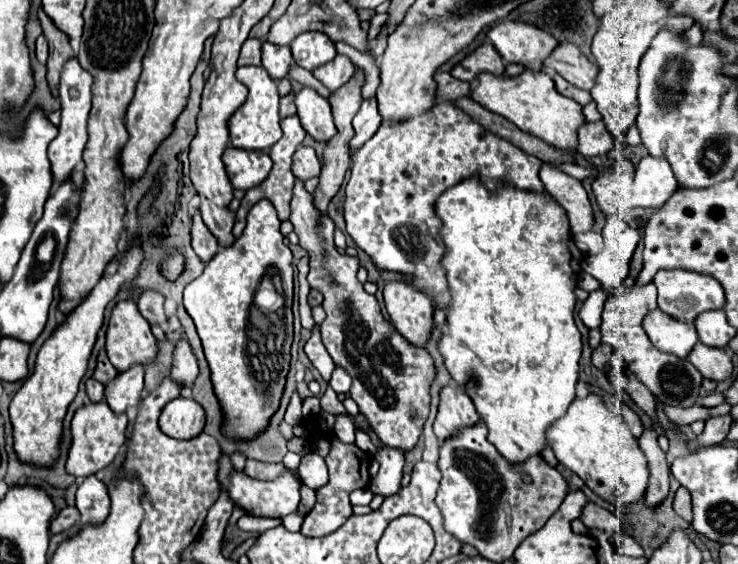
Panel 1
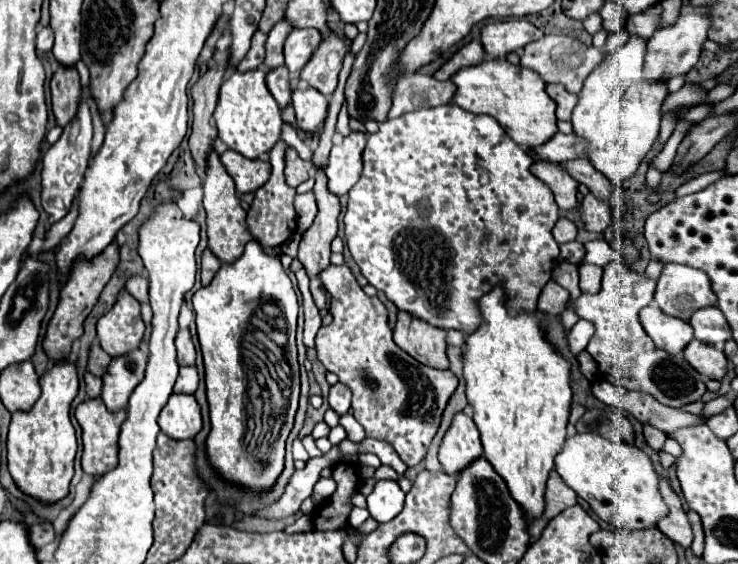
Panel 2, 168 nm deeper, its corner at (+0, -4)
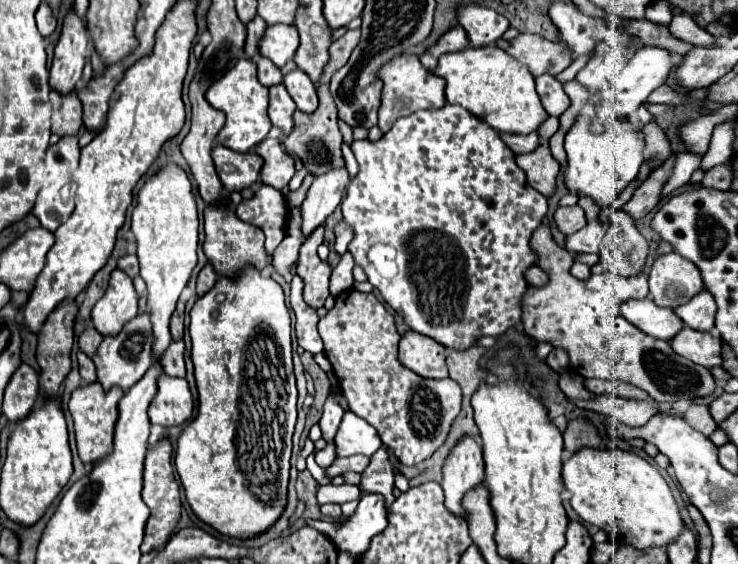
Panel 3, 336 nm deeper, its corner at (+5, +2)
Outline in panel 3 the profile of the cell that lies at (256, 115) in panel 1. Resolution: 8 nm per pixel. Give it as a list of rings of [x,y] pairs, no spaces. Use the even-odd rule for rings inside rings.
[[[238,60],[238,64],[228,70],[220,80],[216,80],[206,92],[206,100],[226,114],[226,124],[218,132],[218,142],[236,152],[250,152],[258,142],[266,138],[272,128],[268,118],[268,88],[256,78],[256,64],[252,60]]]

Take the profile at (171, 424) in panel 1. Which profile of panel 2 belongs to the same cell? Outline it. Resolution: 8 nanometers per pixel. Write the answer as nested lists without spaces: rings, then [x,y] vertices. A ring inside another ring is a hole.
[[[171,394],[159,414],[159,428],[171,438],[193,438],[201,430],[201,410],[193,394]]]

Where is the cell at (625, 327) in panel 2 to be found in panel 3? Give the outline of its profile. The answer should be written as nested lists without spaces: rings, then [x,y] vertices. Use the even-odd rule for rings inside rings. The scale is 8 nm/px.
[[[548,224],[536,230],[532,248],[540,254],[538,266],[550,274],[550,282],[542,288],[528,286],[522,306],[522,322],[528,336],[534,336],[538,342],[552,342],[556,348],[566,348],[570,366],[584,378],[628,382],[646,390],[658,402],[694,400],[714,392],[714,378],[708,368],[678,356],[668,342],[644,334],[620,314],[620,304],[626,300],[648,296],[648,270],[628,278],[608,270],[594,274],[590,280],[578,280],[570,274],[572,256],[554,242]]]

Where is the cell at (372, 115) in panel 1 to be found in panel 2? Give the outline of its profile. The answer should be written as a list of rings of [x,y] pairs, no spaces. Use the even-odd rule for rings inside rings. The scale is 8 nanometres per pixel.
[[[351,132],[339,146],[331,148],[329,164],[325,168],[327,188],[335,196],[347,194],[361,176],[361,152],[365,148],[367,134]]]

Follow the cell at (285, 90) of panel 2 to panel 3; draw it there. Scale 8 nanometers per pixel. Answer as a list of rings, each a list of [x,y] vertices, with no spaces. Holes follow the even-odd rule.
[[[274,84],[270,86],[270,120],[274,126],[284,128],[286,134],[290,134],[294,122],[292,122],[292,114],[296,110],[296,104],[292,102],[292,98],[288,96],[286,88],[282,84]]]

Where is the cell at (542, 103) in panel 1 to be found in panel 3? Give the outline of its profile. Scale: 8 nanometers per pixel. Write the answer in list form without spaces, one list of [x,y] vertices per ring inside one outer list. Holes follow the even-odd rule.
[[[494,44],[486,48],[470,46],[462,52],[444,54],[440,56],[434,74],[446,80],[446,100],[450,104],[460,104],[474,116],[488,120],[488,124],[500,132],[530,134],[548,118],[548,112],[540,104],[530,70]]]

